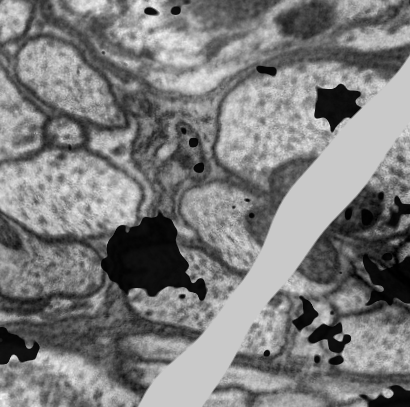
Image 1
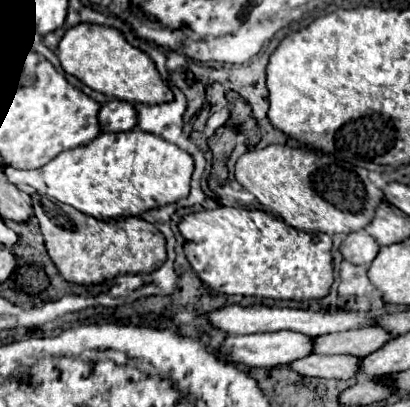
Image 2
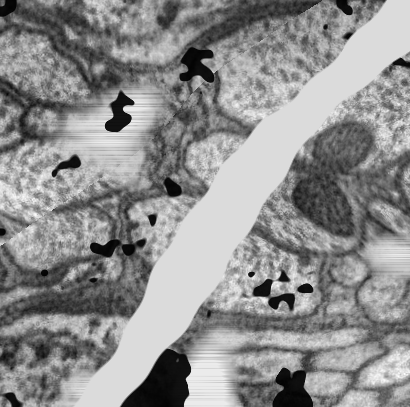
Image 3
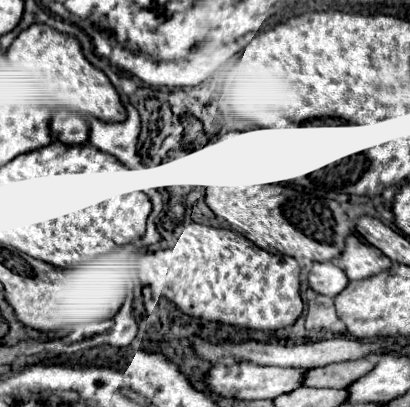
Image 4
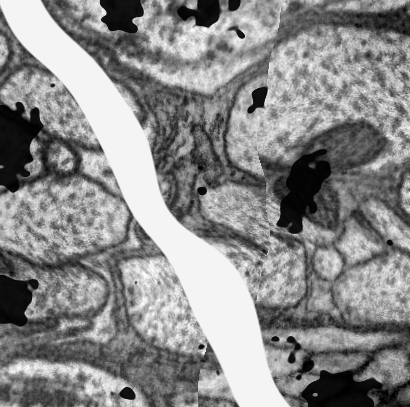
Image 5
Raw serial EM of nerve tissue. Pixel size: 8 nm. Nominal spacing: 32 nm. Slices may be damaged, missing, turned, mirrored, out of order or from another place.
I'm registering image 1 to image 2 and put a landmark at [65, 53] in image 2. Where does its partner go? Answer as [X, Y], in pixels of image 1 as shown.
[20, 63]

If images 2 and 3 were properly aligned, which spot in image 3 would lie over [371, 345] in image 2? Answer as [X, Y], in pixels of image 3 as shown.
[352, 361]

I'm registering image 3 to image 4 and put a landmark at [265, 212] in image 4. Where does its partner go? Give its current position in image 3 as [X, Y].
[280, 202]

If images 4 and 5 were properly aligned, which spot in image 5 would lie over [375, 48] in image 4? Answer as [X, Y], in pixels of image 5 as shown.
[384, 59]

